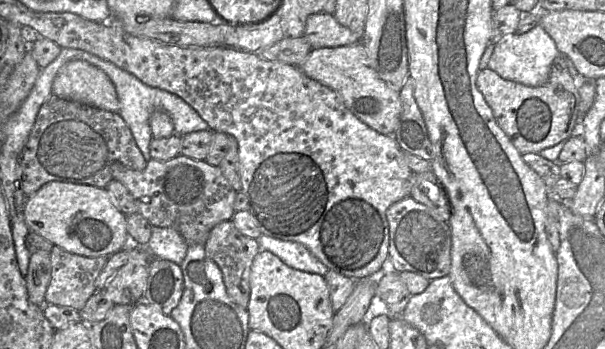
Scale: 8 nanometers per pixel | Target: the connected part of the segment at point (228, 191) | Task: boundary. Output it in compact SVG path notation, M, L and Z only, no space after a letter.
M178 154L169 160L150 159L145 169L136 171L125 167L119 162L111 165L113 180L121 182L135 199L138 213L146 218L152 225L157 227L169 227L176 230L188 244L204 244L211 229L218 223L231 220L235 211L234 200L237 191L222 174L219 166L212 166L205 160Z

